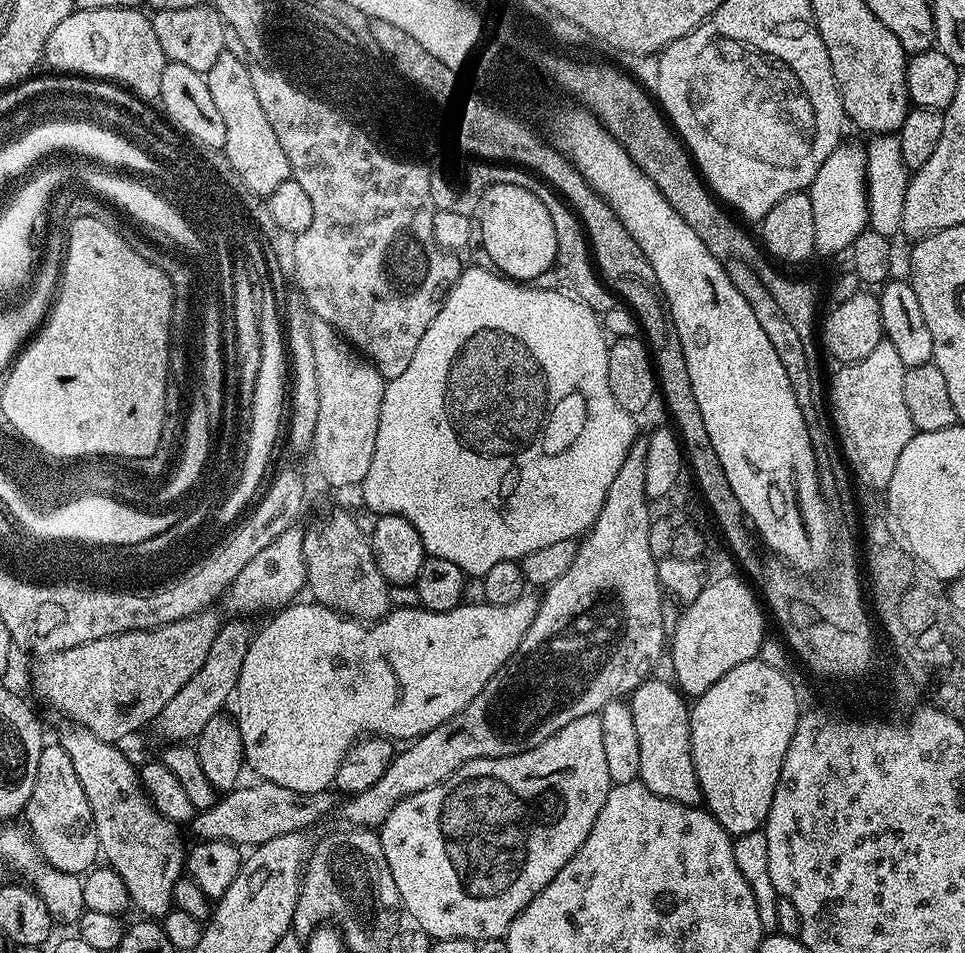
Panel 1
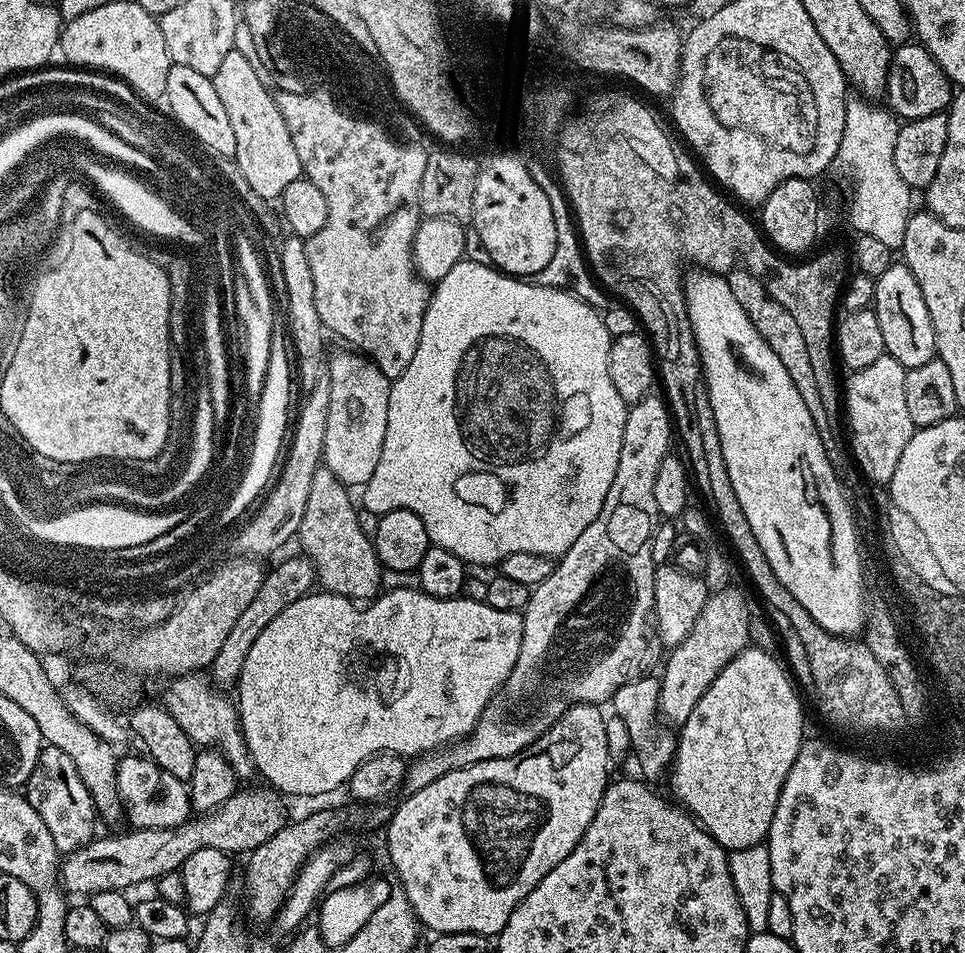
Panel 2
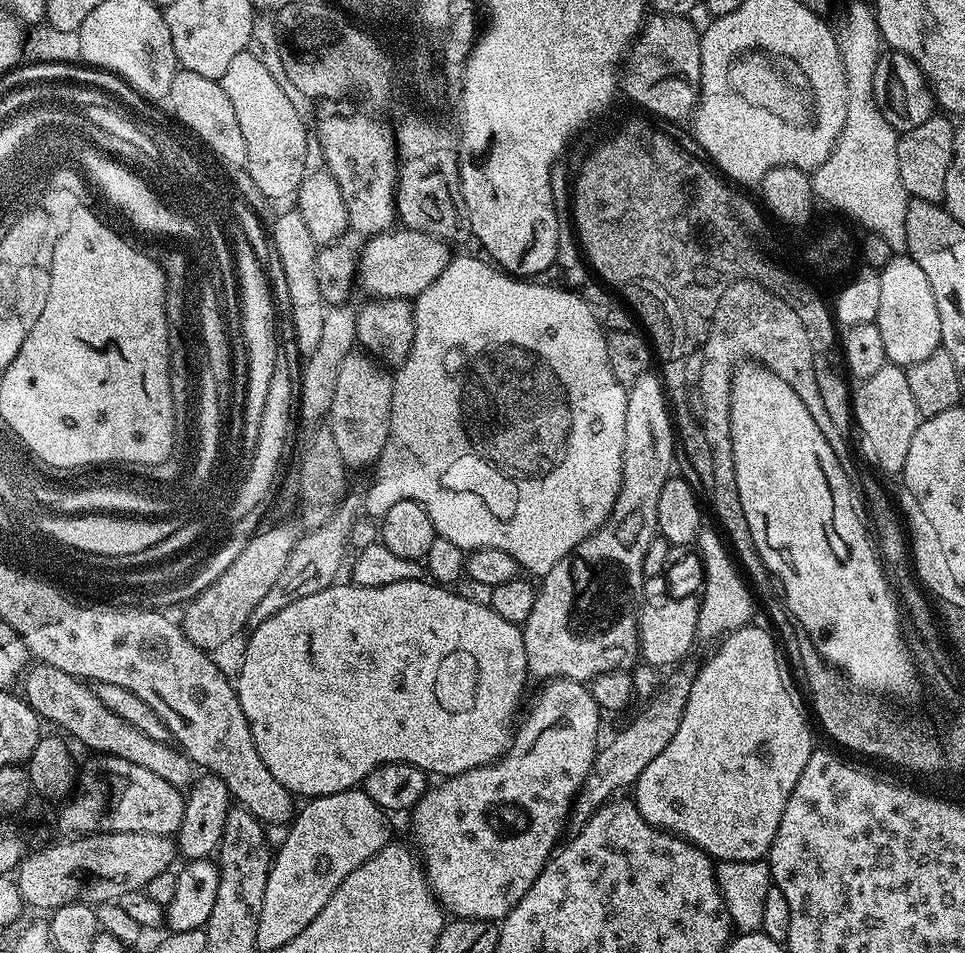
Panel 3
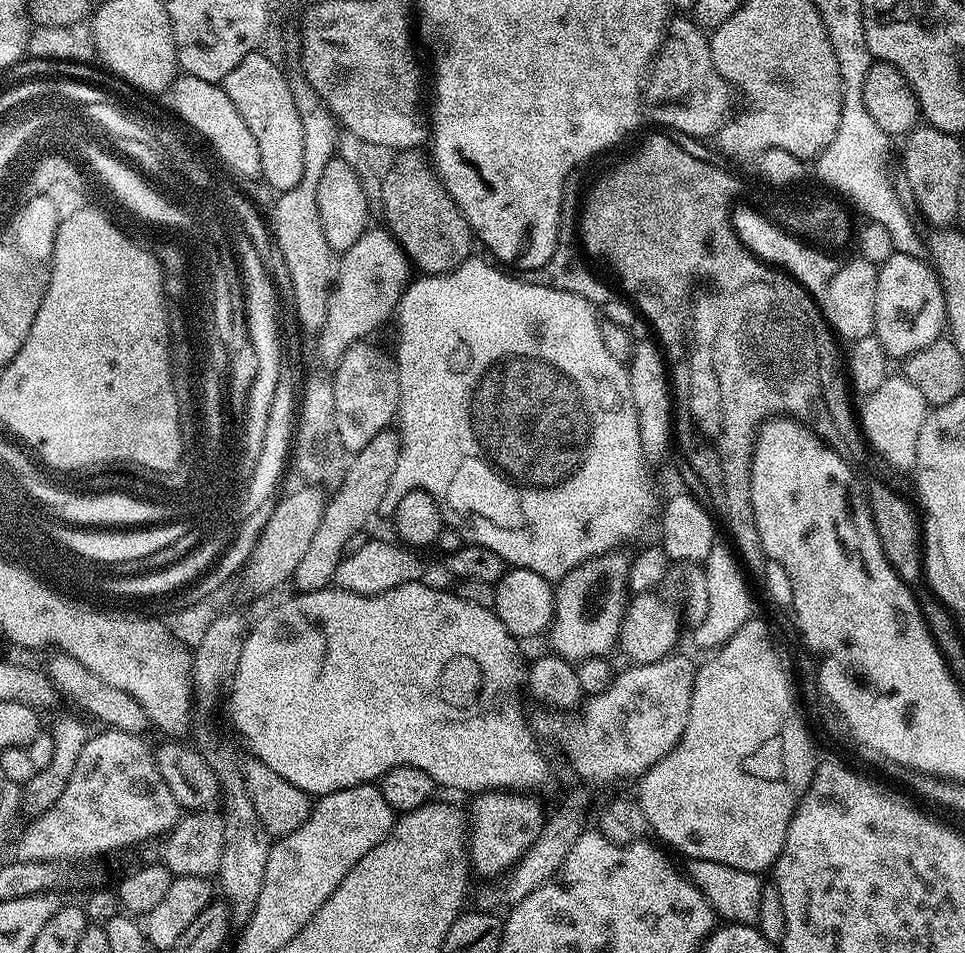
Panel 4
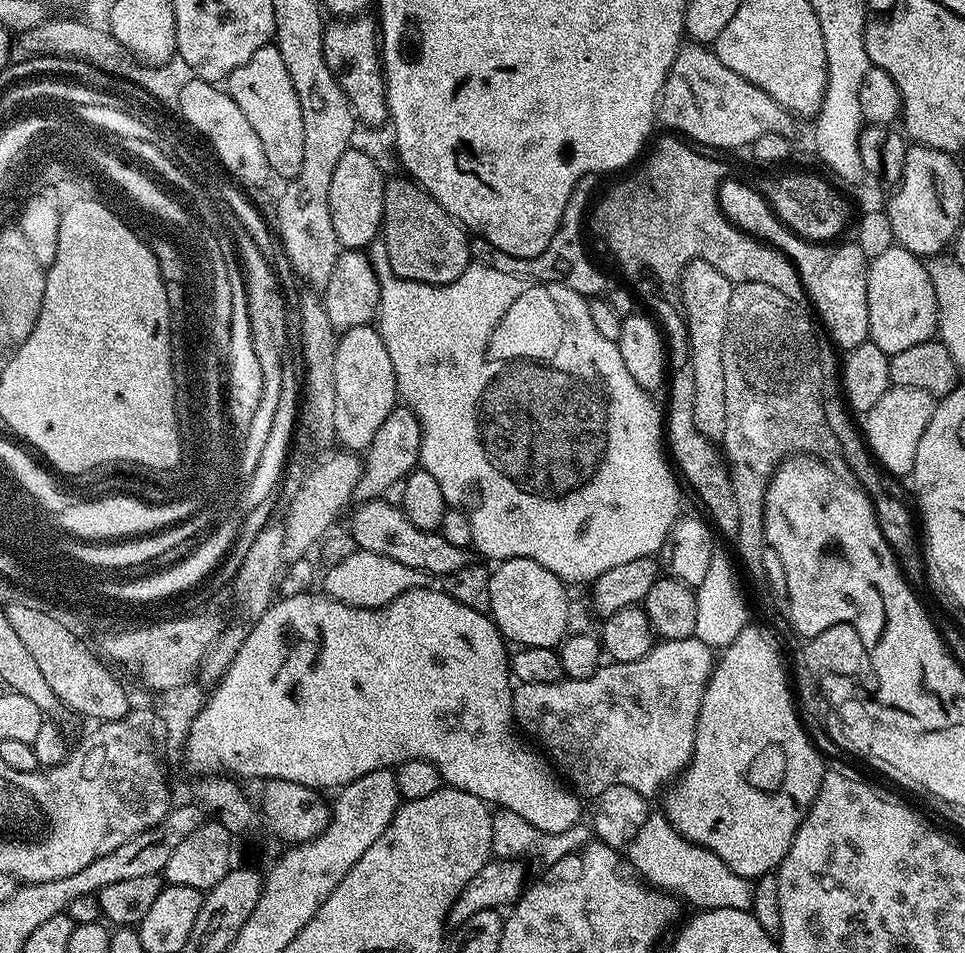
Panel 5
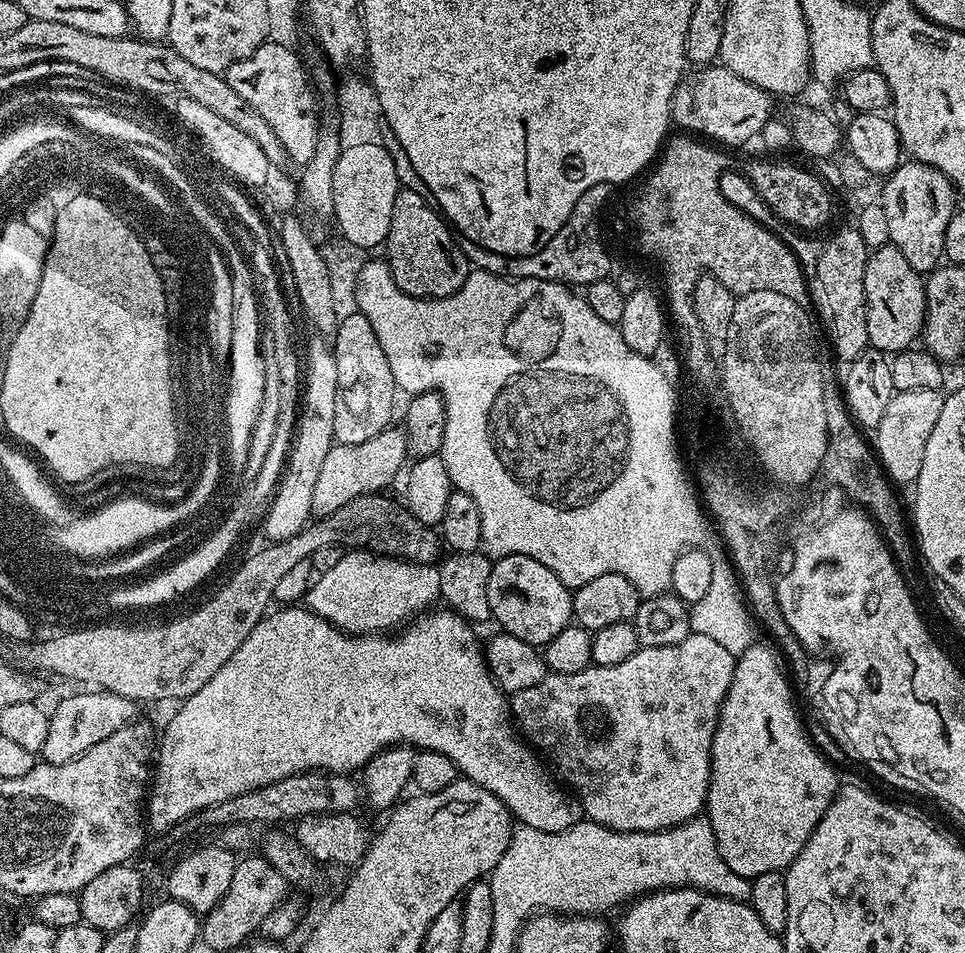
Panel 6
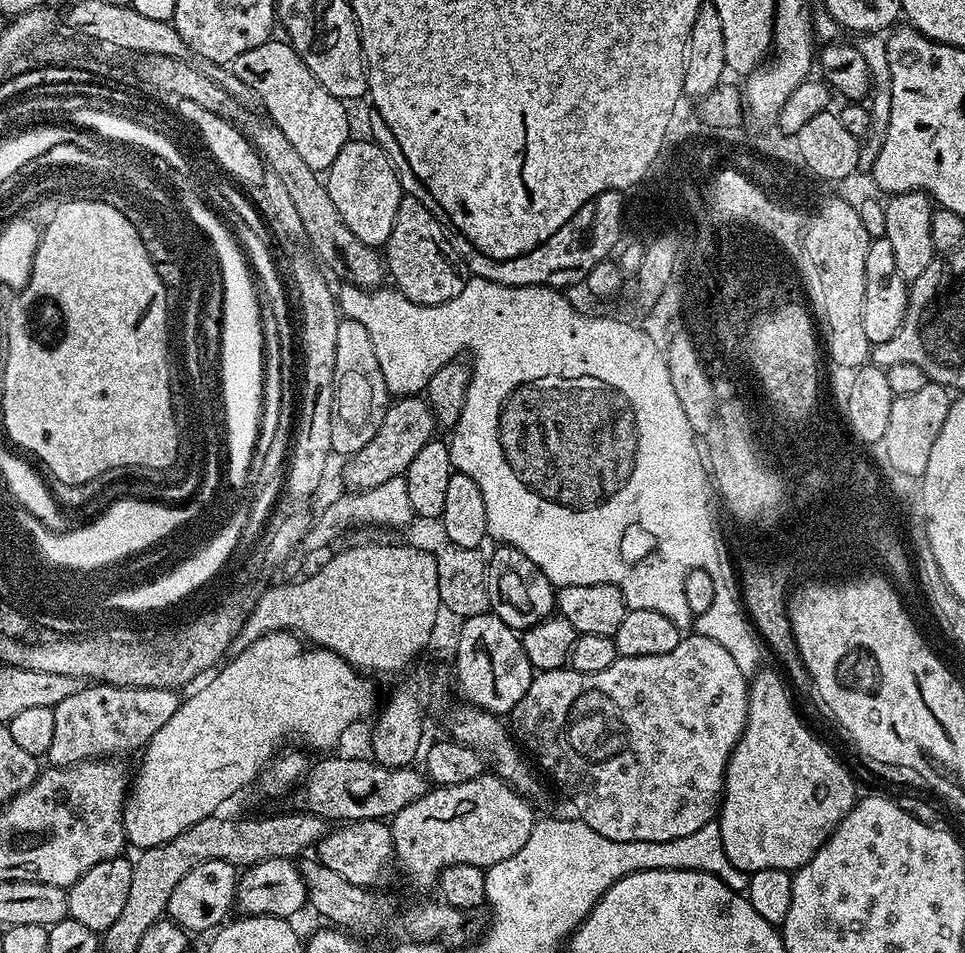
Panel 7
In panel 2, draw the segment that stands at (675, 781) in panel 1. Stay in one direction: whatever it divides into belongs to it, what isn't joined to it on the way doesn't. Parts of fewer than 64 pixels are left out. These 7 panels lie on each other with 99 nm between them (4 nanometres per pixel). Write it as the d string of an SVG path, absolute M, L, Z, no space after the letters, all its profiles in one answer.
M645 674L634 682L626 682L626 686L618 686L610 701L611 715L620 717L623 720L626 730L630 734L631 749L634 756L640 759L639 775L645 781L653 782L660 775L667 773L672 767L672 761L676 755L677 737L671 727L665 726L659 715L660 707L660 682L655 675Z

